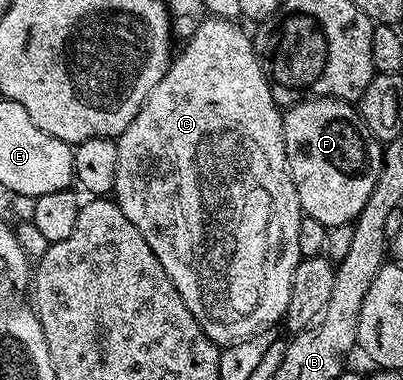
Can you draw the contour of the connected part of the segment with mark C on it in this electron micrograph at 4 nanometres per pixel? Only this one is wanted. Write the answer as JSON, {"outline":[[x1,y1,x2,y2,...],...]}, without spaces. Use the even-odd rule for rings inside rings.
{"outline":[[205,17,204,23,194,32,192,38,183,43,184,51,173,57,167,72,158,80,158,84,146,96,138,116,116,139,118,148,118,172,116,173,116,188,114,200,126,212,130,224,142,232,146,244,158,256,166,276,174,284,178,296,190,308,194,320,202,328,207,338,223,348,241,342,243,338,251,338,265,328,272,328,283,319,286,308,290,304,290,288,294,280,294,268,300,263,300,249,298,248,298,224,302,217,298,192,288,174,288,161,284,147,284,119,281,107,277,106,268,87,264,69,256,59,252,47,252,39,236,27,235,21,227,18]]}

